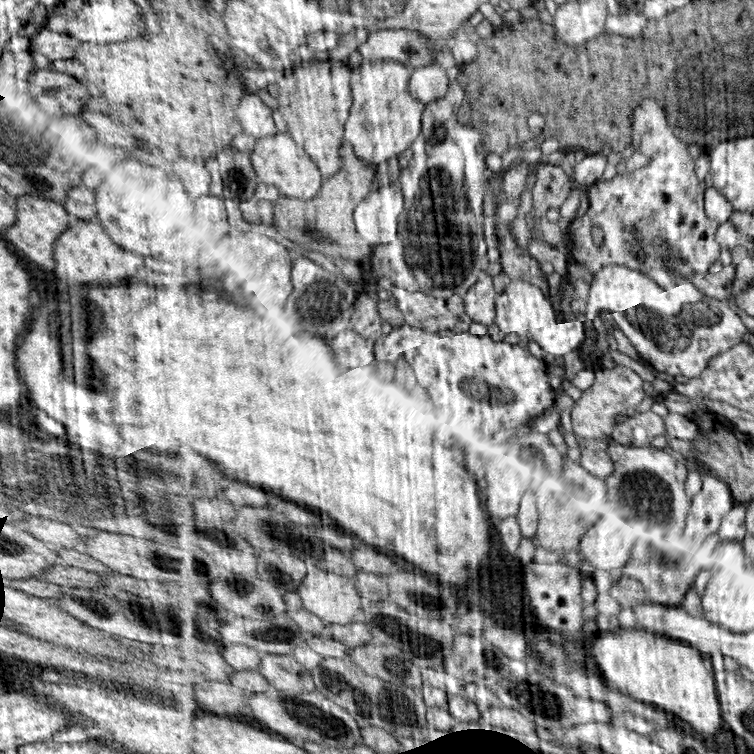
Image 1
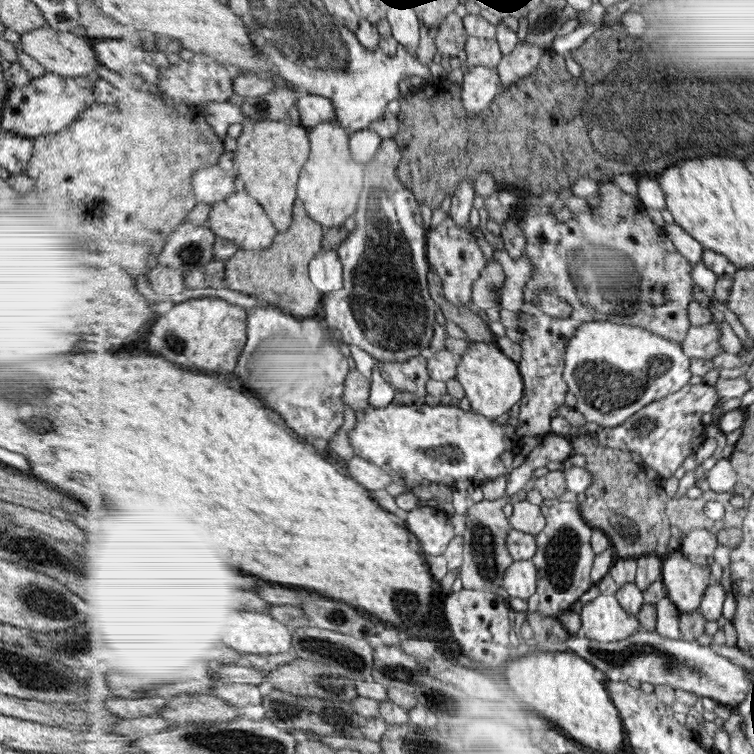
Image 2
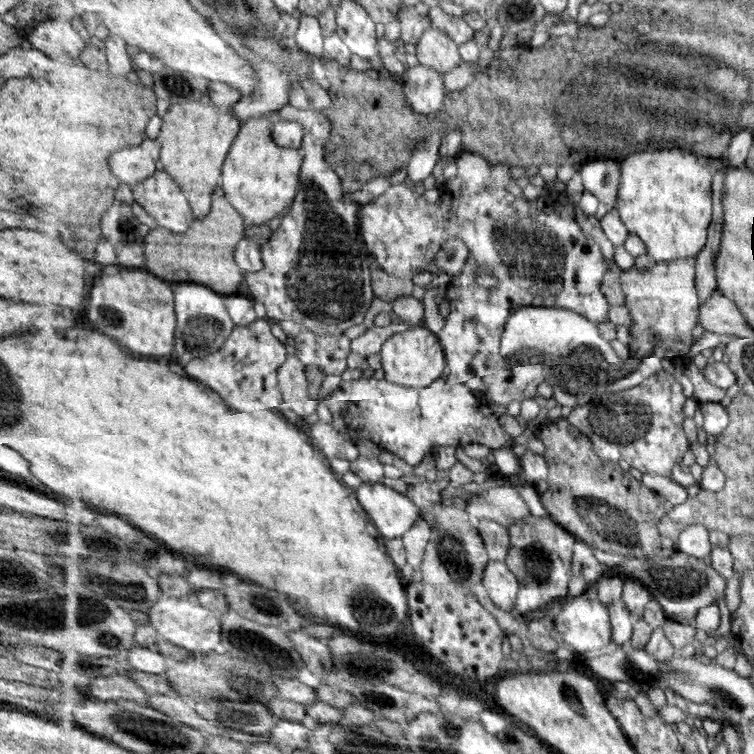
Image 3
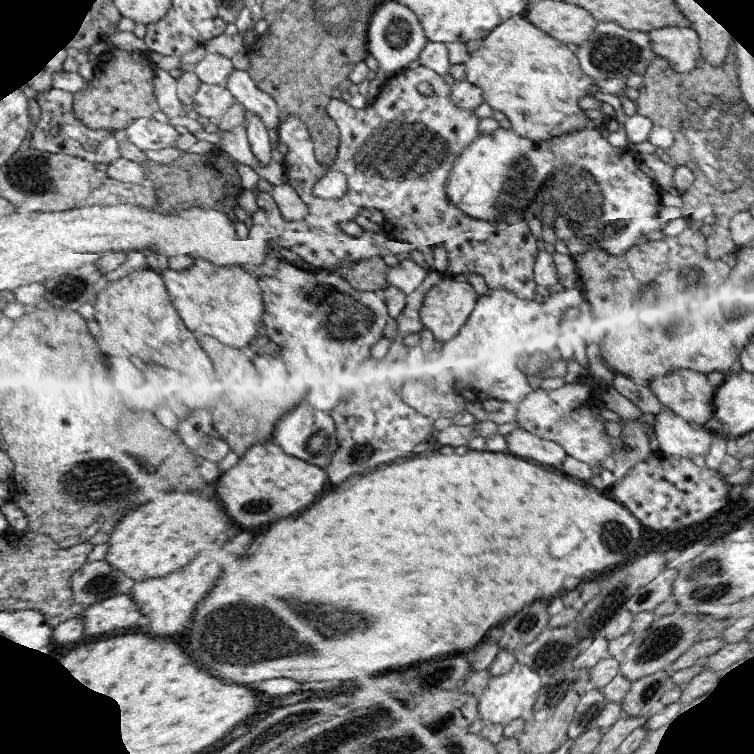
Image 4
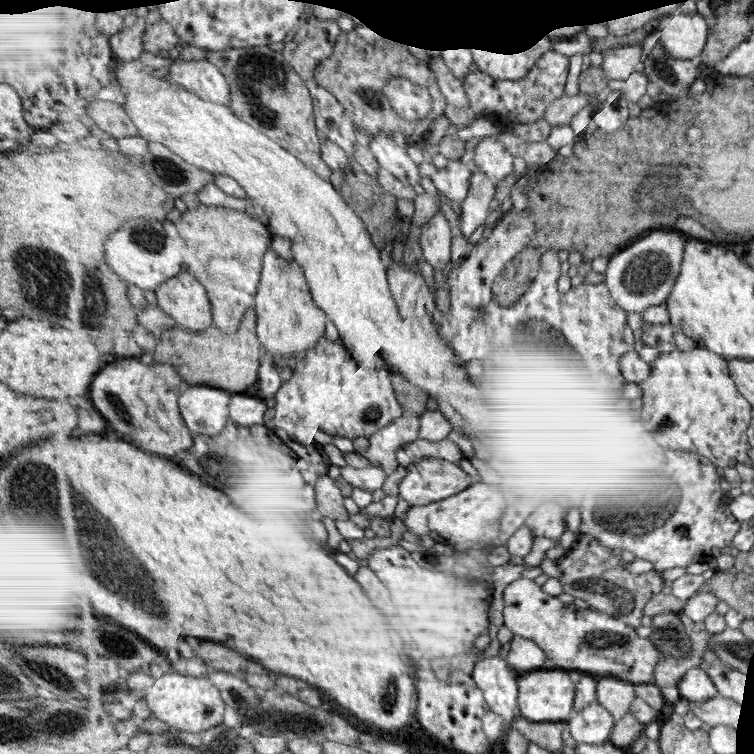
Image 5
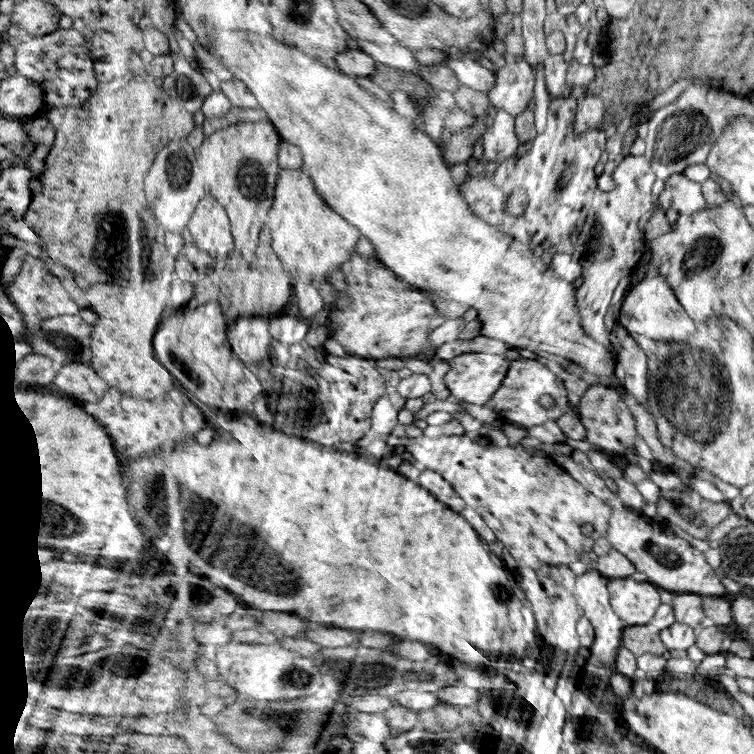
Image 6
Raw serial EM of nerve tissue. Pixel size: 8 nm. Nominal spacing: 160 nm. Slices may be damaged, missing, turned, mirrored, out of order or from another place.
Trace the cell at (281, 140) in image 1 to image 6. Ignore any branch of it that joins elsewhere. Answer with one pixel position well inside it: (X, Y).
(211, 226)

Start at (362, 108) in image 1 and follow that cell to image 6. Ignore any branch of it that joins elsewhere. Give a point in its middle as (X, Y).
(306, 234)

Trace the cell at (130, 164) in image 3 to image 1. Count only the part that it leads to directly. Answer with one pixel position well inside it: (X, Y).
(257, 119)

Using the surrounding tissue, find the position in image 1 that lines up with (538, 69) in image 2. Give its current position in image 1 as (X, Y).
(629, 33)

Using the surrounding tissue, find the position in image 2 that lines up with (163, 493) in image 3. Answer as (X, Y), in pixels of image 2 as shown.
(188, 509)

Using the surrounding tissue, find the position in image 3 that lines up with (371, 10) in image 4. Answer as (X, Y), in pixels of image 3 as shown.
(611, 143)

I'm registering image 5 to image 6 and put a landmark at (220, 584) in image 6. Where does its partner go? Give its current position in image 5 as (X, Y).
(123, 625)

